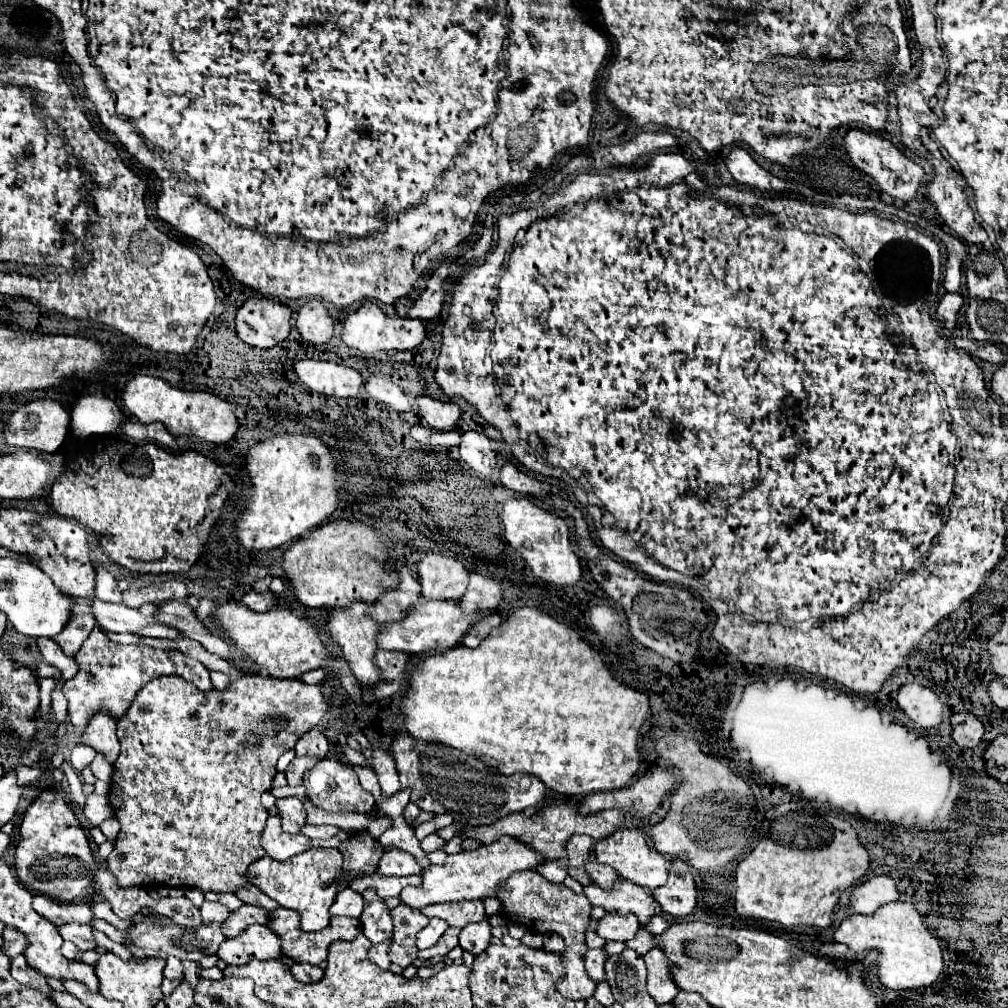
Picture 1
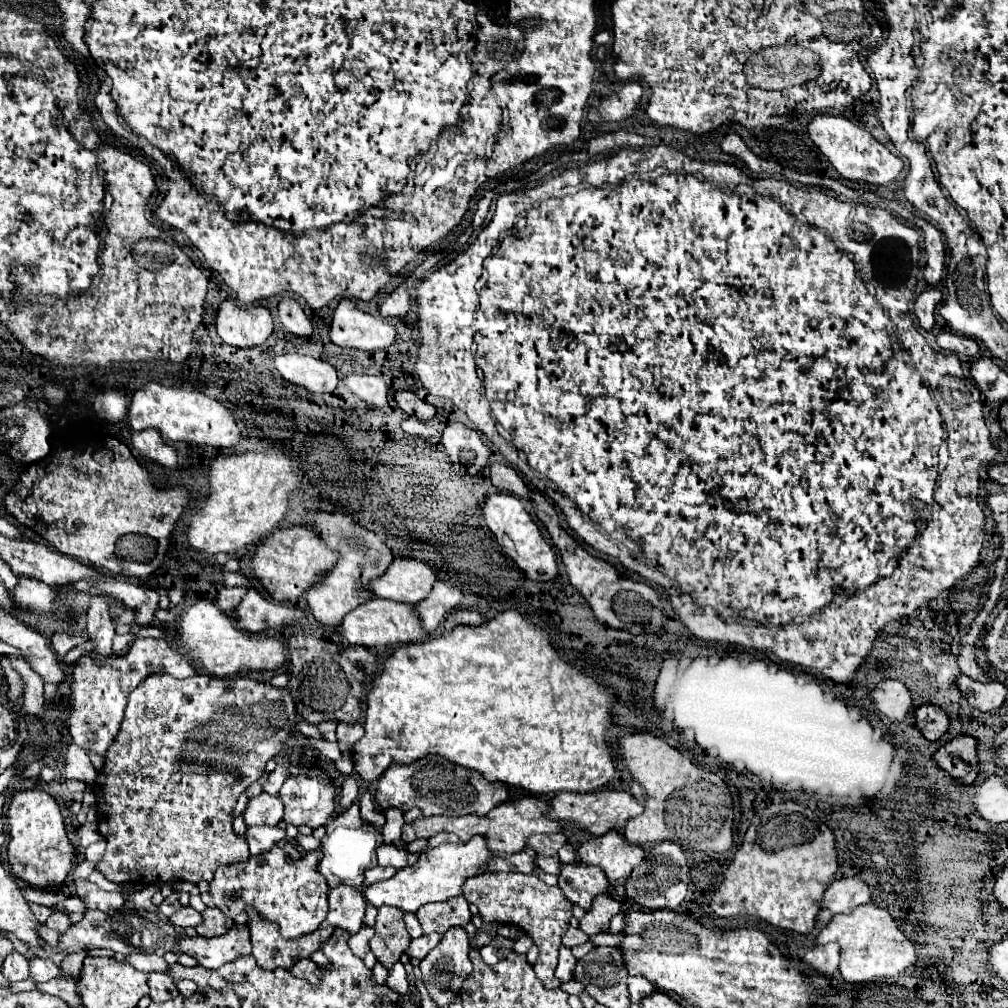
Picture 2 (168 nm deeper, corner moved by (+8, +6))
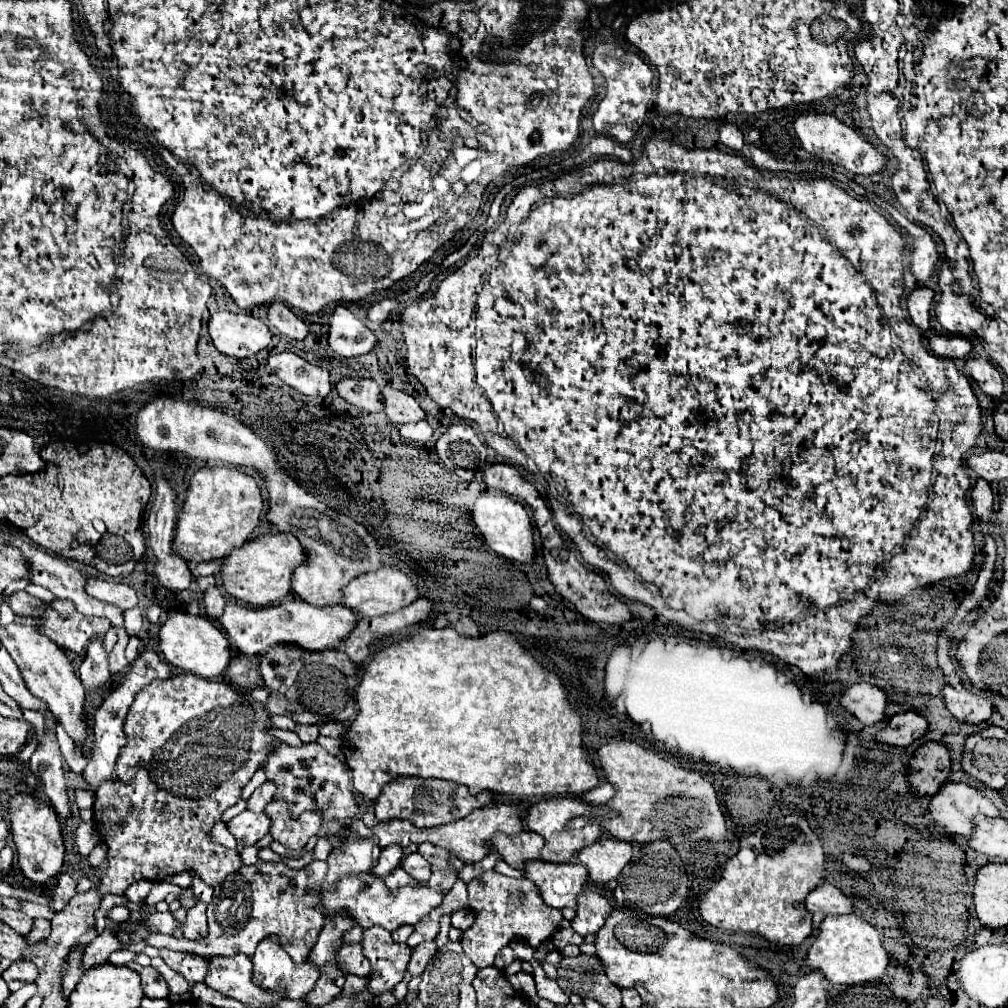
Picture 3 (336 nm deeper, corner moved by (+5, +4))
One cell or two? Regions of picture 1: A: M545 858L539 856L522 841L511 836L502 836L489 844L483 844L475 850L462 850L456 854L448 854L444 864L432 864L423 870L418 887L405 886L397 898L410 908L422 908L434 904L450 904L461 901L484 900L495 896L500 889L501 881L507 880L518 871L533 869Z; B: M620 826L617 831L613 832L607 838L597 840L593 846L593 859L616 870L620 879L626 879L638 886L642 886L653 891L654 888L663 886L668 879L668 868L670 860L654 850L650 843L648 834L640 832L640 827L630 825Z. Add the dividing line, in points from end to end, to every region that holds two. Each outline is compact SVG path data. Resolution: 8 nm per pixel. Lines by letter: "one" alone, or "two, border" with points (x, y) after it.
A: one
B: one

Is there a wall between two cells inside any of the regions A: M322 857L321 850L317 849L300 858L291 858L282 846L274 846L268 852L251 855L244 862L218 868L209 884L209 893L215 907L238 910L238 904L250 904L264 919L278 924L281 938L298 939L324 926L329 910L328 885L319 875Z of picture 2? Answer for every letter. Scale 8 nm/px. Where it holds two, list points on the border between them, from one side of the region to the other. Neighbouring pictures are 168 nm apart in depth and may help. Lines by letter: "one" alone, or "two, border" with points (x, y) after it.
A: one

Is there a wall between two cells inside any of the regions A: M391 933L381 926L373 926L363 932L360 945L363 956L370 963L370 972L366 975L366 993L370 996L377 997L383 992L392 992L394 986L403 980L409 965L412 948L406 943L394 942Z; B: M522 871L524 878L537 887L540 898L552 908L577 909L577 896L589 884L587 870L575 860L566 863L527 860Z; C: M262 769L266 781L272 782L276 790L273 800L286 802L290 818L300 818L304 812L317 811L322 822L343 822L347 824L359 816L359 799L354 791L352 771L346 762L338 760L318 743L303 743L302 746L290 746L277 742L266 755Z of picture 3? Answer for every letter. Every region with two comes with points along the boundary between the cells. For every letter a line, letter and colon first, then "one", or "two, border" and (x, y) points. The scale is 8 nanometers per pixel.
A: one
B: one
C: one

